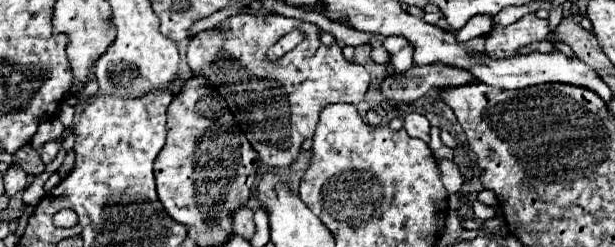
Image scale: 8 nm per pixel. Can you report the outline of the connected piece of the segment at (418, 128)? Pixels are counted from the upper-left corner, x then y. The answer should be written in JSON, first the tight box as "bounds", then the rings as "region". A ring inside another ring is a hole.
{"bounds":[399,111,429,143],"region":[[[399,111],[399,115],[405,119],[405,131],[411,135],[411,137],[417,137],[425,143],[429,143],[429,121],[427,117],[419,115],[419,113],[405,113],[405,111]]]}

